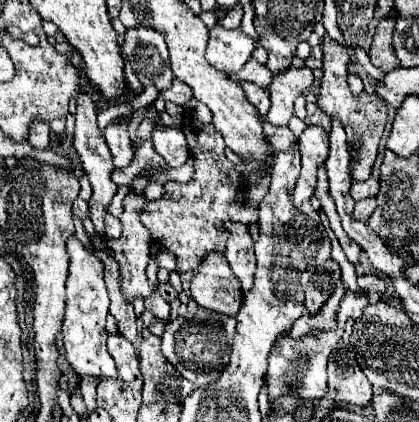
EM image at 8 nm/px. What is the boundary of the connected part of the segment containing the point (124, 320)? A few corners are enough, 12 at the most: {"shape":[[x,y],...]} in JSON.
{"shape":[[92,242],[95,255],[106,265],[110,315],[118,333],[138,339],[134,307],[120,289],[118,263]]}

